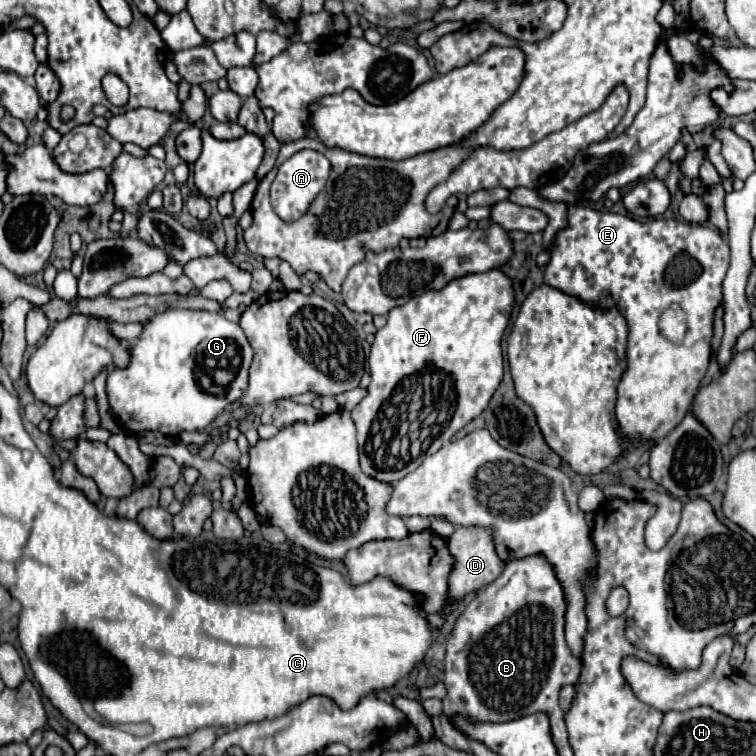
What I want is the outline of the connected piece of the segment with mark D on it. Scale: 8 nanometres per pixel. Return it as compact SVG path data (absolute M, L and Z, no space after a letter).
M456 527L454 535L448 539L448 549L450 549L450 555L454 557L454 565L448 575L446 607L456 603L458 599L462 599L466 593L486 587L504 569L504 563L498 559L498 555L494 553L494 547L492 547L492 531L484 531L480 527Z

